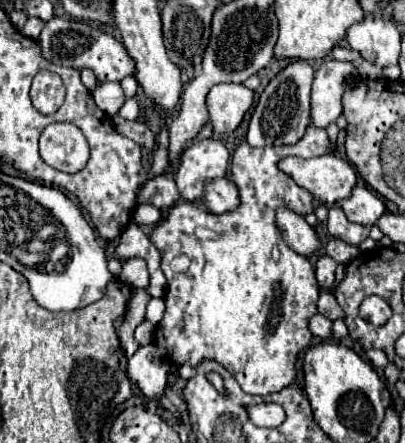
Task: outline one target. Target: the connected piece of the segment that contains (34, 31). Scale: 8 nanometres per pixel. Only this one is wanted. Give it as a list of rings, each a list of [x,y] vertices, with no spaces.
[[[28,18],[26,24],[24,24],[24,28],[22,28],[22,32],[24,32],[24,36],[36,40],[36,38],[40,36],[42,28],[44,28],[44,22],[42,22],[42,20],[38,20],[38,18]]]

